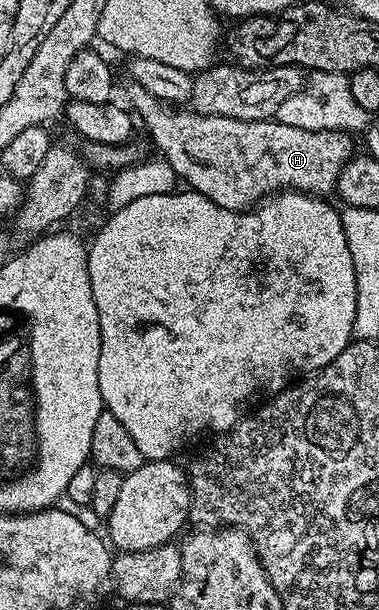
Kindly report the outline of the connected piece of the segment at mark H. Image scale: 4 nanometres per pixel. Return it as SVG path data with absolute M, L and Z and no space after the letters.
M130 83L127 84L126 97L129 108L136 114L137 120L146 124L146 129L150 132L150 137L154 140L154 145L159 149L161 160L166 161L172 167L172 171L176 171L179 182L187 181L189 188L195 193L203 193L208 199L212 199L212 203L216 203L221 209L236 209L245 211L253 209L255 205L267 200L271 195L281 193L283 191L293 191L295 193L308 193L311 195L330 195L335 192L338 176L343 167L350 162L351 157L355 156L354 149L355 139L349 132L318 132L316 130L302 130L300 127L288 126L275 119L267 119L264 121L241 121L240 119L232 119L231 117L203 117L201 113L193 111L182 112L176 107L167 107L165 104L159 103L155 97L148 95L148 91L144 91L144 87Z

